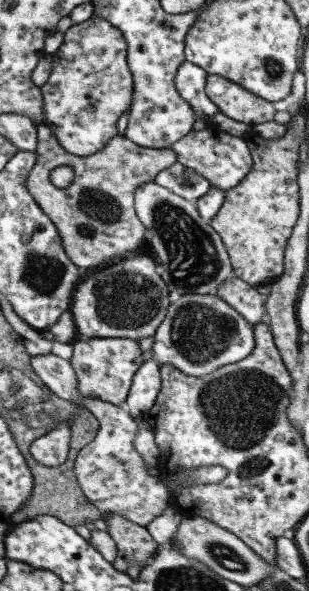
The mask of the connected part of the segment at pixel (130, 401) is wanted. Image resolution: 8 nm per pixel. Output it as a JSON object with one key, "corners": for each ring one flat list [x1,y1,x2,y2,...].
{"corners":[[153,359,144,361,131,378,123,406,133,417,139,418,148,410,157,397,161,383,159,366]]}

